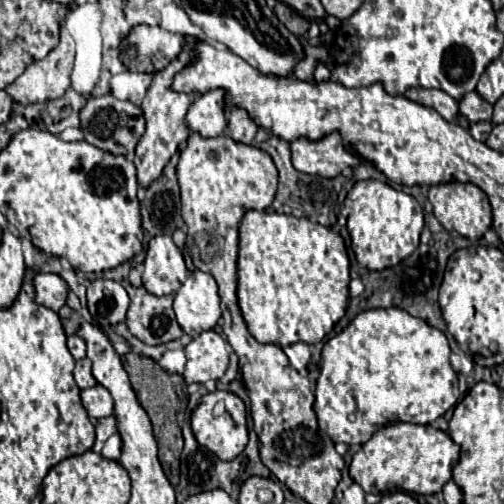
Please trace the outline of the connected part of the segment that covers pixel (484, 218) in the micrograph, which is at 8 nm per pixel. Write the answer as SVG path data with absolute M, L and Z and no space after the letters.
M449 182L429 188L429 202L433 206L435 218L441 222L445 230L455 230L461 236L469 238L471 242L477 242L489 228L491 228L491 204L483 190L479 190L475 184L461 184L461 182Z

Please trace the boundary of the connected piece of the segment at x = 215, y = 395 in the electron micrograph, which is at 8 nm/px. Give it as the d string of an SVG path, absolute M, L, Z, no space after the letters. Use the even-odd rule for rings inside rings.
M215 390L211 394L205 394L199 400L199 406L195 408L193 416L191 416L191 428L193 434L197 438L197 442L201 446L207 446L215 456L219 456L221 460L233 460L235 456L239 456L243 452L243 448L247 446L247 412L245 412L245 404L243 400L233 394L233 392L225 392L225 390ZM223 400L225 402L225 414L221 416L213 416L213 406Z

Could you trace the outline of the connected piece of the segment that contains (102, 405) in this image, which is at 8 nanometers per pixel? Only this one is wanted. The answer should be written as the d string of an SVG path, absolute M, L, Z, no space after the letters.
M101 384L81 390L81 400L83 400L83 406L87 408L91 420L99 420L99 418L113 414L113 398L111 398L109 390L103 388Z

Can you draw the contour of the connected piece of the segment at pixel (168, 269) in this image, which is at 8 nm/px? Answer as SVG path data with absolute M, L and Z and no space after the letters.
M155 236L149 242L143 266L143 286L153 296L175 294L181 288L177 274L187 274L185 260L171 236Z

